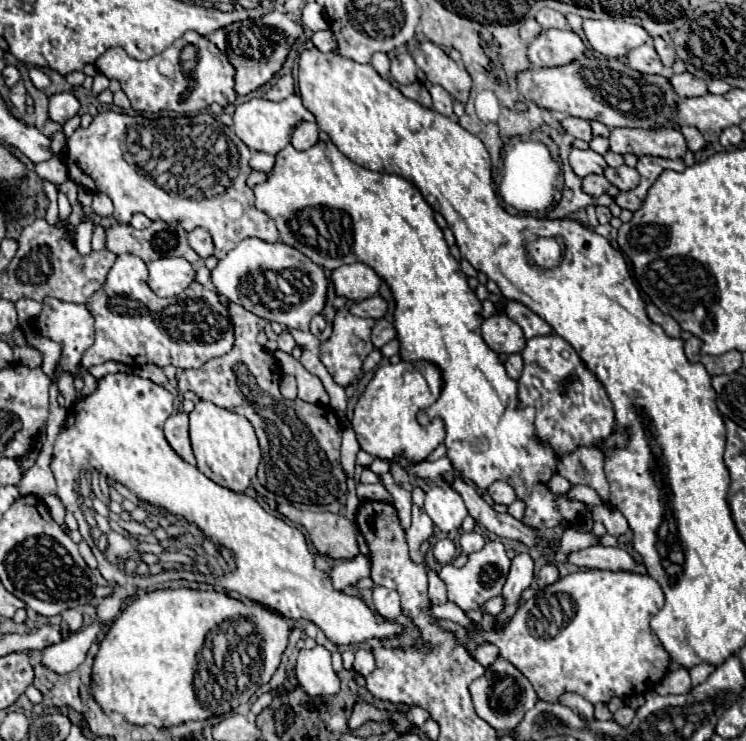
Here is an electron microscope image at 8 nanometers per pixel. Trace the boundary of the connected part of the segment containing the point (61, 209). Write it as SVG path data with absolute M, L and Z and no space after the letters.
M60 192L58 194L58 218L60 218L60 224L62 226L66 226L68 224L68 218L70 218L70 212L72 212L72 208L70 208L70 202L68 202L68 198Z

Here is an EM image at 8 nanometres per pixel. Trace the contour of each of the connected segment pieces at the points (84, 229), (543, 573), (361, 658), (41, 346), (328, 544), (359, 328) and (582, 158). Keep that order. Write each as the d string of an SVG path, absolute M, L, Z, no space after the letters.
M84 218L78 226L78 234L76 234L76 250L80 256L88 256L92 252L90 248L90 238L92 238L92 224L88 218Z
M552 564L542 566L540 572L538 572L538 576L536 576L536 582L538 582L540 588L550 586L550 584L554 584L556 580L558 580L558 570L556 570L556 566L552 566Z
M356 650L356 660L354 660L354 670L362 676L368 676L370 670L374 670L374 656L368 650Z
M32 332L26 334L26 342L42 354L42 366L40 366L40 368L42 368L42 372L44 372L50 380L54 380L54 374L56 374L56 368L58 368L56 364L58 364L58 358L60 358L60 348L58 348L58 344L54 344L52 340L46 340L44 336L32 334Z
M278 504L278 512L308 530L320 556L344 560L358 554L356 528L346 516L330 512L304 512L292 504Z
M338 310L332 326L332 336L320 344L320 360L328 368L336 384L348 386L360 374L364 358L374 350L374 346L370 344L370 328L374 326L374 320L362 320L358 316L350 316L348 310Z
M572 148L568 160L570 160L570 166L572 166L574 174L580 176L580 178L584 178L588 174L602 174L604 168L606 168L606 160L590 148L588 150Z

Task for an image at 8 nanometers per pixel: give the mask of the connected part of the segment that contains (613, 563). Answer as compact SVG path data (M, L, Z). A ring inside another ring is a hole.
M590 546L570 554L568 562L584 568L598 568L598 570L626 570L626 572L640 572L646 574L644 564L636 562L626 550L620 548L606 548L606 546Z

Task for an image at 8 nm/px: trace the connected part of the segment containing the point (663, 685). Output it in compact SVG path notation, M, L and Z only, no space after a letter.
M680 668L680 670L668 672L668 674L662 678L662 682L654 686L654 692L666 696L666 694L678 694L676 690L686 690L686 694L688 694L690 688L692 688L692 684L690 684L690 674L688 674L684 668Z

